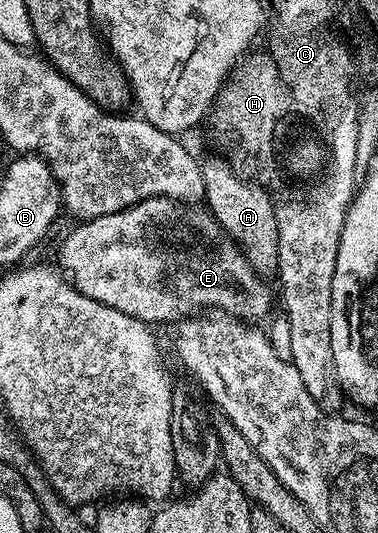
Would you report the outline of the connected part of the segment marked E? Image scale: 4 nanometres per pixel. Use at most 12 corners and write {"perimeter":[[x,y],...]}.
{"perimeter":[[150,198],[57,247],[148,324],[258,323],[271,290],[202,205]]}

